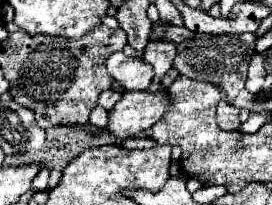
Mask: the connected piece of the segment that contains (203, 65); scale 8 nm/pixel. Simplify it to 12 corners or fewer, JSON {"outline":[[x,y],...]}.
{"outline":[[254,33],[194,37],[174,67],[216,83],[232,99],[244,89]]}

